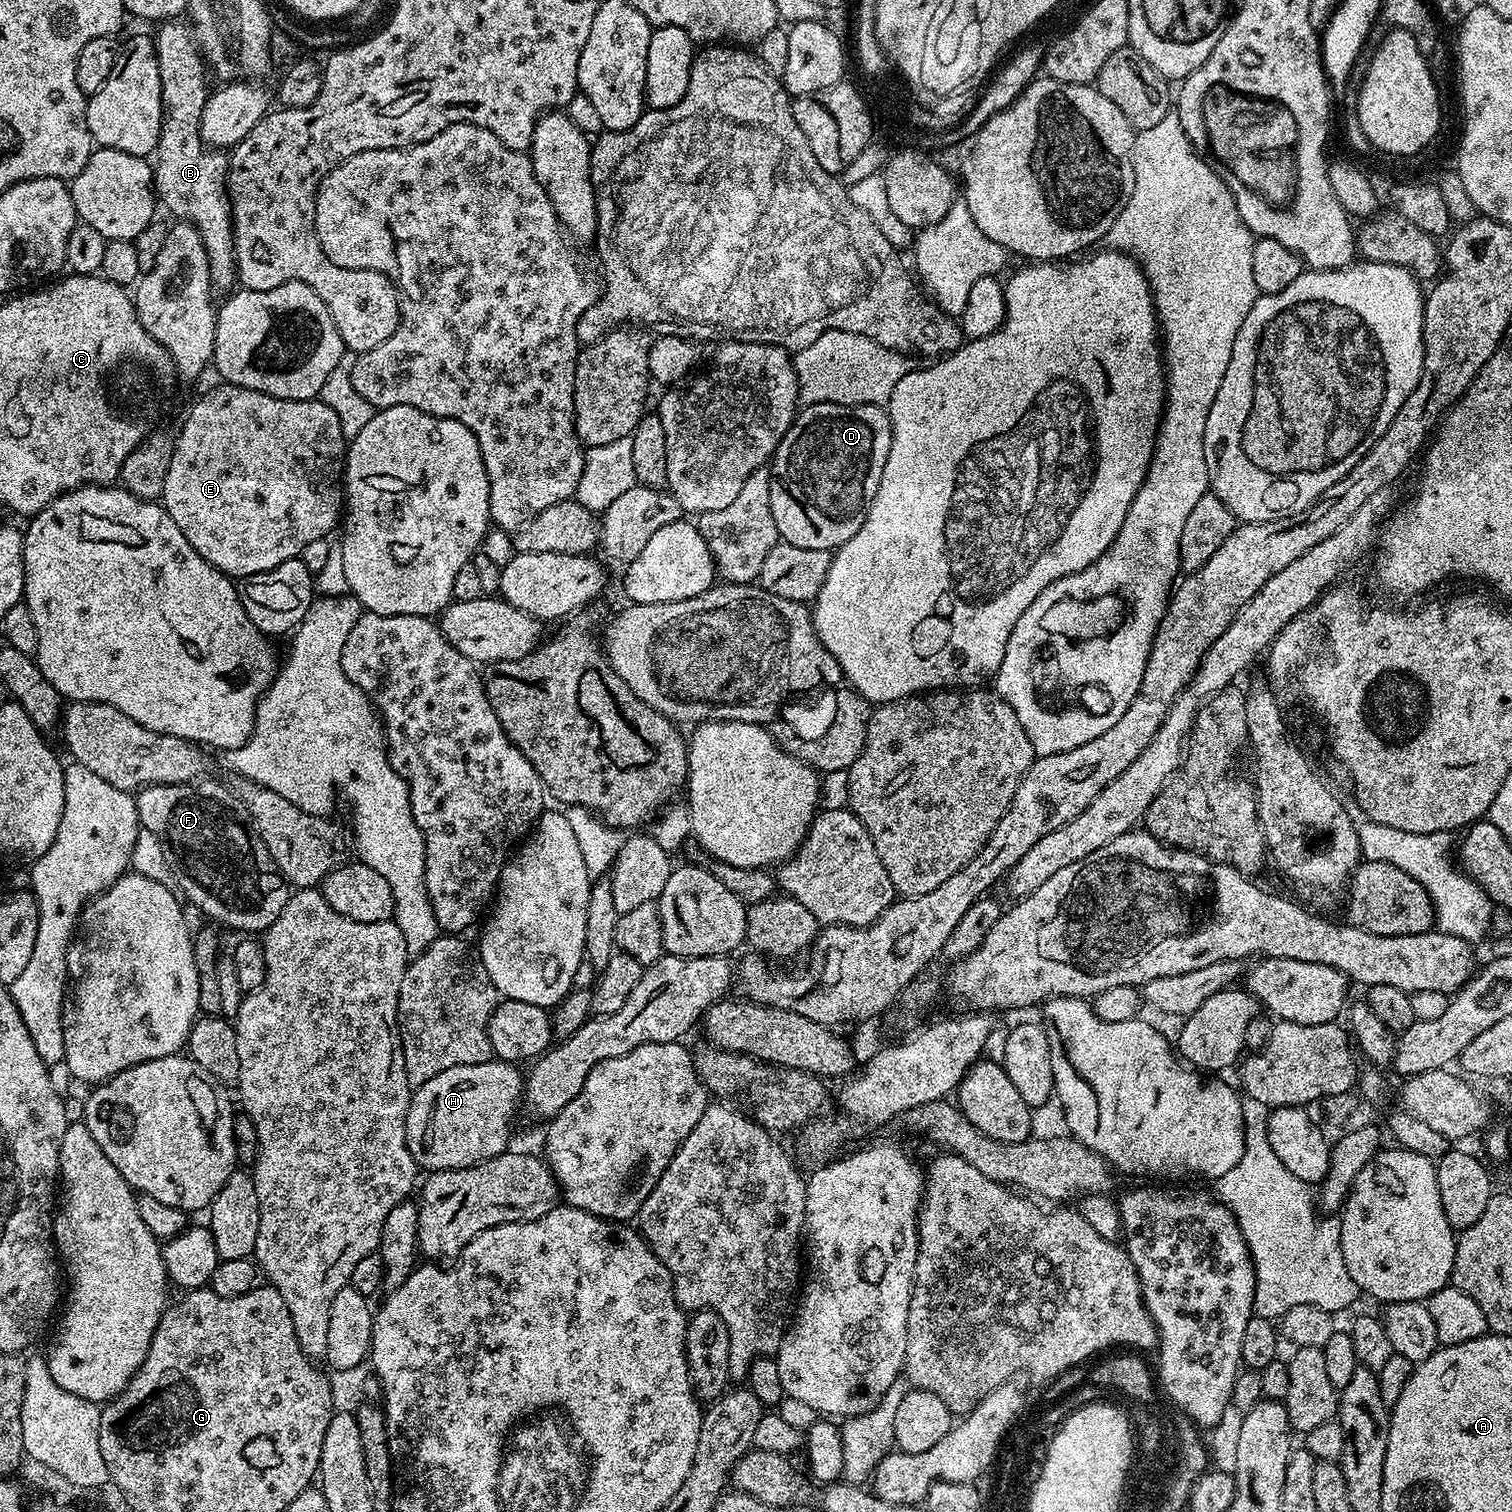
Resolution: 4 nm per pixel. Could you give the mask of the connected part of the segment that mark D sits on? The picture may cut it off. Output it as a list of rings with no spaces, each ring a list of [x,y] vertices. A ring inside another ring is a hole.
[[[809,404],[797,411],[796,419],[786,430],[782,442],[776,447],[776,453],[770,461],[770,514],[774,514],[774,526],[778,526],[778,534],[783,543],[790,546],[802,546],[802,550],[826,550],[832,552],[841,548],[858,530],[864,521],[874,494],[878,490],[878,482],[882,482],[882,470],[886,466],[886,458],[892,445],[892,423],[887,411],[879,404]]]

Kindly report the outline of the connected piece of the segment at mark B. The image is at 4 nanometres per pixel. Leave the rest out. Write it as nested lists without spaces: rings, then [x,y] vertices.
[[[164,22],[154,32],[158,74],[162,74],[162,126],[154,153],[154,191],[159,203],[176,215],[177,221],[192,224],[206,246],[213,289],[231,289],[237,283],[236,251],[232,229],[232,201],[228,199],[228,156],[210,148],[200,137],[202,106],[210,95],[210,69],[187,23]]]

